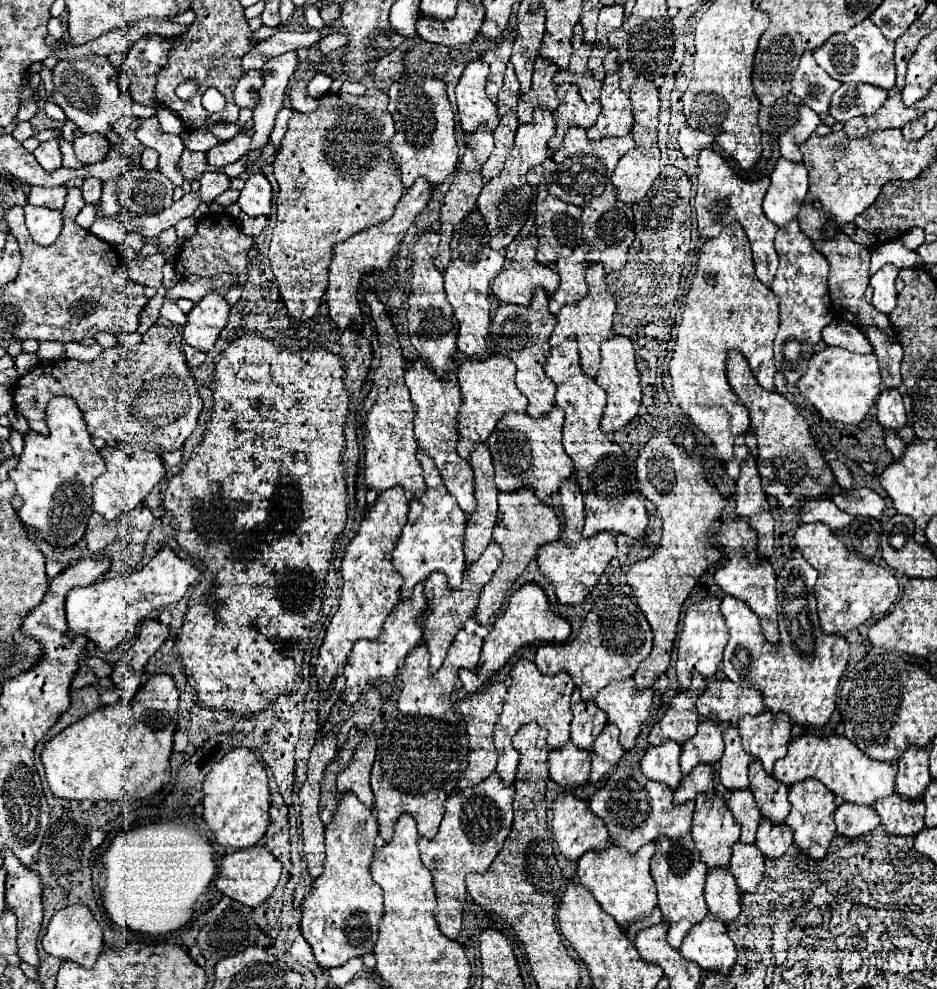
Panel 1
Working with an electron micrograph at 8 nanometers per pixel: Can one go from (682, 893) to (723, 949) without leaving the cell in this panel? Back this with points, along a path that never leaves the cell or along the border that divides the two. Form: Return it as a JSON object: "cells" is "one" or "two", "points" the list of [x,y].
{"cells":"two","points":[[680,952],[685,935],[689,933],[693,925],[699,924],[708,914]]}

